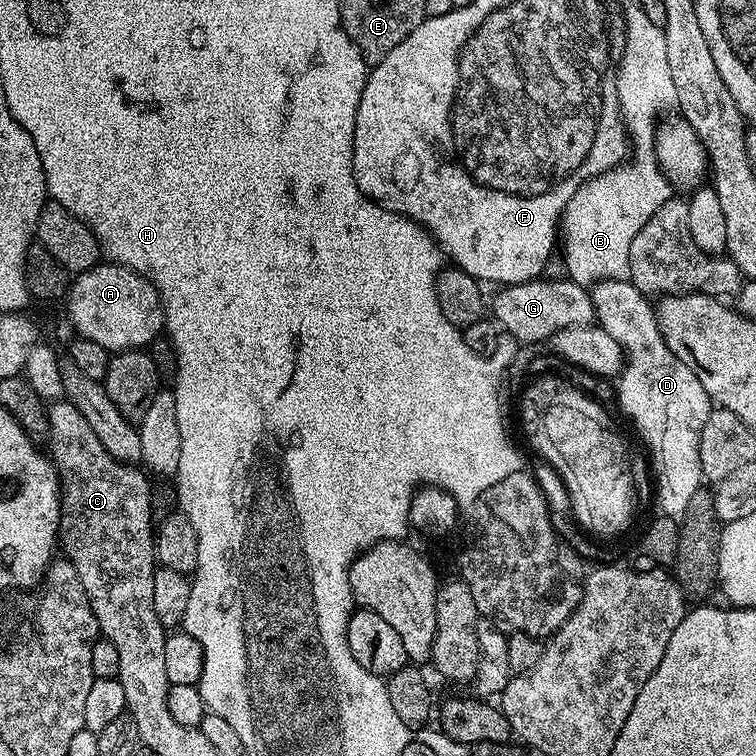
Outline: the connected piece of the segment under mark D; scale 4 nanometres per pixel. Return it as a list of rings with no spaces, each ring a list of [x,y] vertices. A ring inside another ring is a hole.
[[[631,279],[600,280],[591,285],[590,291],[599,327],[604,328],[606,334],[610,334],[610,338],[614,338],[627,353],[624,371],[618,377],[619,407],[626,414],[636,417],[636,423],[640,424],[641,432],[644,432],[648,443],[652,444],[653,451],[656,451],[663,506],[667,512],[675,514],[688,511],[690,498],[694,498],[694,494],[700,489],[705,479],[702,458],[699,454],[699,442],[702,438],[702,426],[706,426],[706,418],[712,413],[713,402],[706,394],[702,382],[698,382],[698,374],[694,374],[694,370],[690,370],[690,366],[686,366],[682,358],[678,358],[668,349],[656,321],[653,301],[637,290],[632,285]]]

